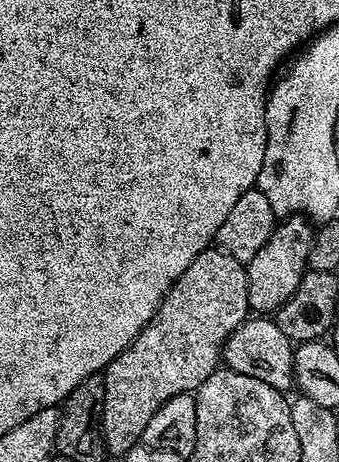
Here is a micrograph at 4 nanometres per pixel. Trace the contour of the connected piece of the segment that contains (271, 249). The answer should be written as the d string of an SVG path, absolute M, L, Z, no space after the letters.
M302 216L286 217L277 224L266 247L246 262L248 271L248 307L256 315L272 315L294 295L298 283L309 272L308 256L314 243L316 229L313 222Z

